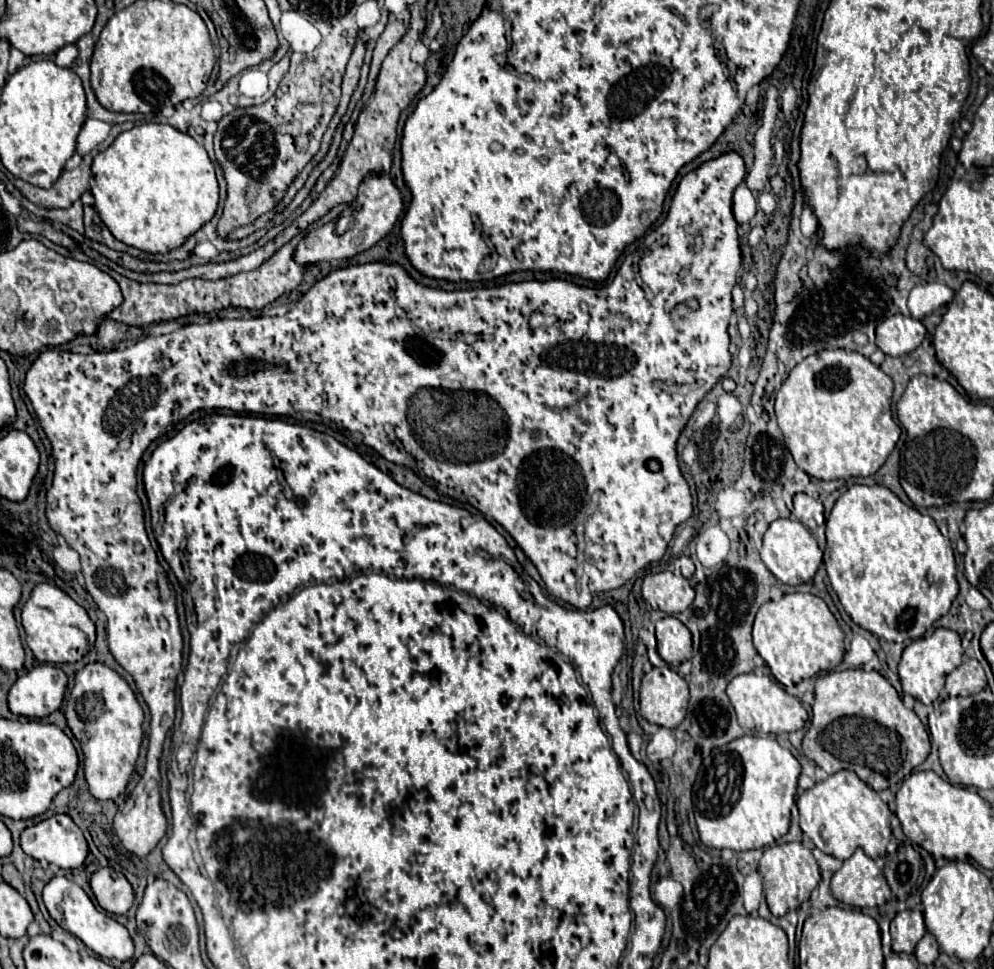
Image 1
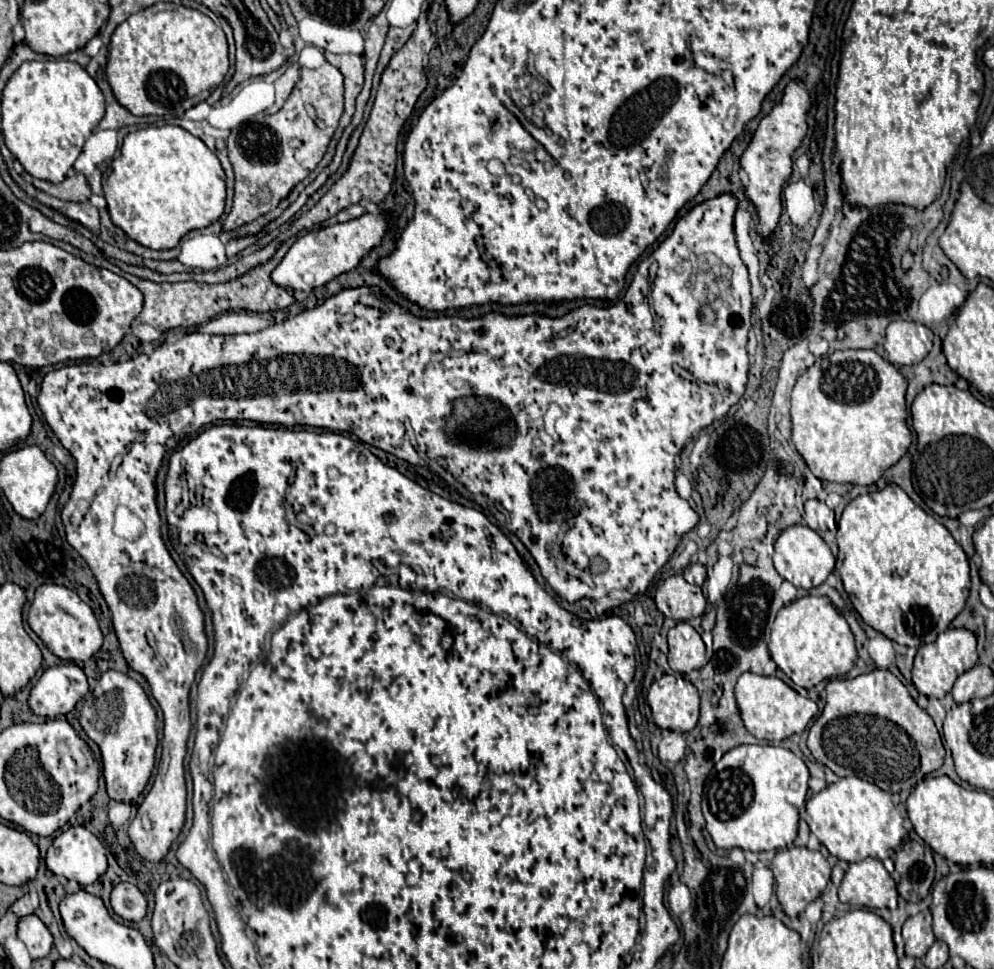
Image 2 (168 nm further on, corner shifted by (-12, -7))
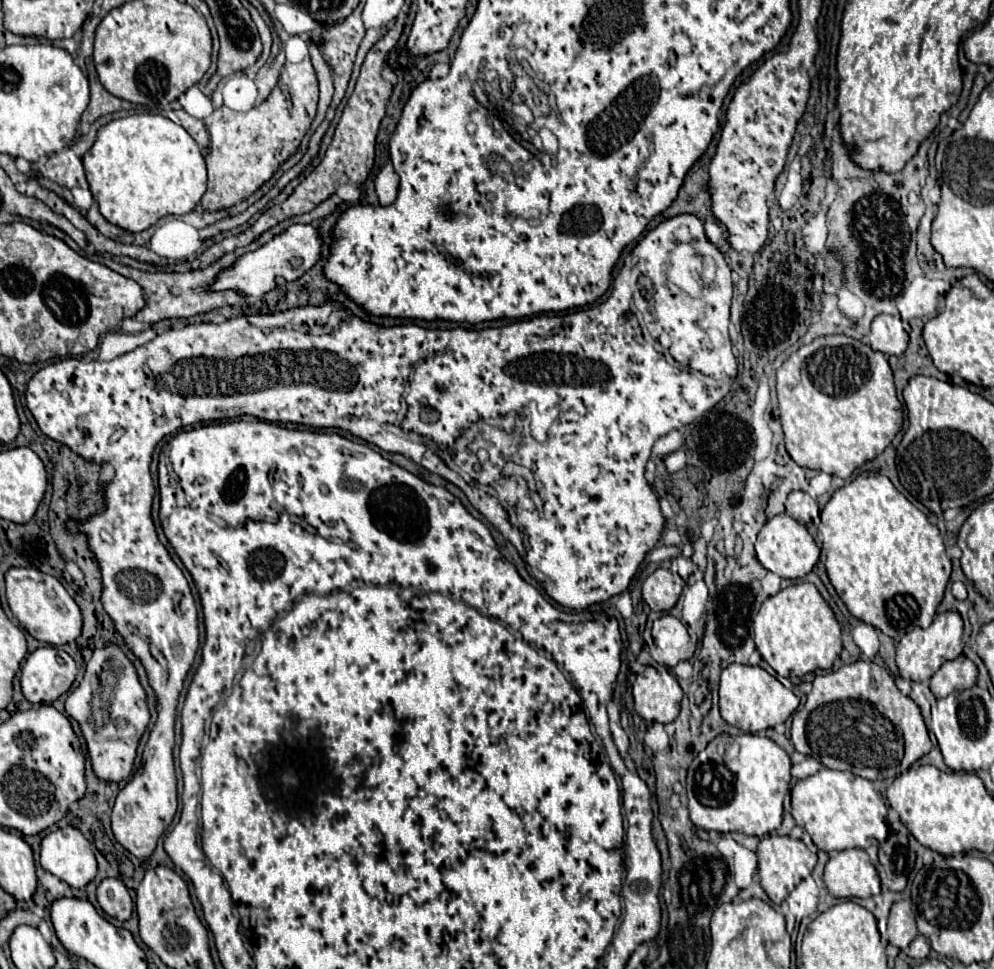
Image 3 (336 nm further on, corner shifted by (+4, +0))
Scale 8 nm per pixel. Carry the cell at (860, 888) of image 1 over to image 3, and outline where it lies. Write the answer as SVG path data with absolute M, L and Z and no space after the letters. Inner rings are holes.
M860 848L832 854L824 868L824 884L834 898L864 899L881 893L878 872Z

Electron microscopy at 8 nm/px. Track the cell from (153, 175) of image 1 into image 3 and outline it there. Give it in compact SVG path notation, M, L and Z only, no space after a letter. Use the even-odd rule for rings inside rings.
M134 114L102 126L82 162L86 178L90 180L90 192L98 202L102 216L128 232L142 232L168 214L182 216L192 212L206 192L206 164L198 144L180 124L160 114Z

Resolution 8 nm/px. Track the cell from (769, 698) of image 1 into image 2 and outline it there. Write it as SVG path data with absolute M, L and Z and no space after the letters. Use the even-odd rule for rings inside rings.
M744 673L736 683L736 701L744 727L762 741L782 741L796 733L802 733L806 725L818 715L818 707L812 699L802 697L778 677L766 677L756 673Z

